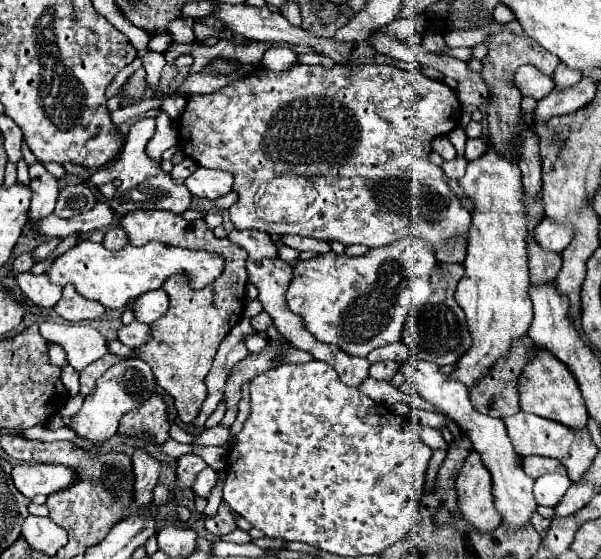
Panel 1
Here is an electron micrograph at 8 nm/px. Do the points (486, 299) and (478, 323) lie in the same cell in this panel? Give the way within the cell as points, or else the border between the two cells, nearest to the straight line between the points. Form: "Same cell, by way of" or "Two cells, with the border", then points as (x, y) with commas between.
Same cell, by way of (486, 312)

